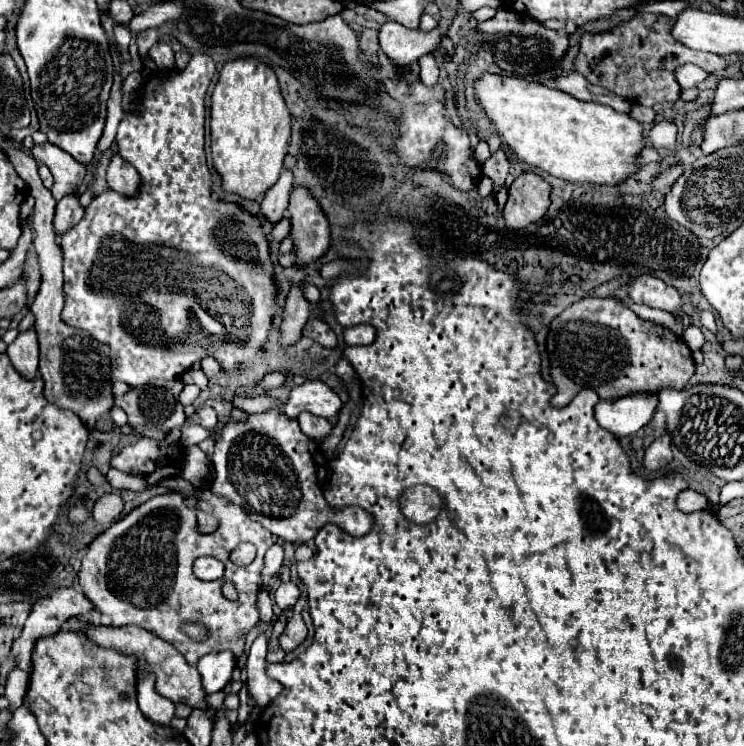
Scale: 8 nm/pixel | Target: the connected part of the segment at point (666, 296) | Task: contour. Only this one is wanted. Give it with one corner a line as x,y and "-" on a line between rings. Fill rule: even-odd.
652,276
634,278
630,282
628,290
630,290
630,296
632,296
634,302
646,304
650,308
660,308
660,310
666,310
666,312
682,308
678,290
672,288
672,286
666,286
658,278
652,278

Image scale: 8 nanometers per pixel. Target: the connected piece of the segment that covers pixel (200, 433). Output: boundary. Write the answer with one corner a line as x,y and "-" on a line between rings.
193,424
183,428
180,444
182,446
194,446
194,444
200,444
202,440
206,440
208,436
210,436
210,430

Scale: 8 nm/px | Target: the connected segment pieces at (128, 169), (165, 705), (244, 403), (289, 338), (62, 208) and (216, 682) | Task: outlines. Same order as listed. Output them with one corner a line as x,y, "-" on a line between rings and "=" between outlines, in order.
114,156
106,174
108,186
122,196
136,196
140,190
140,174
122,156
=
146,674
138,682
138,704
140,704
140,710
146,718
168,726
174,716
174,704
156,692
154,682
156,682
154,674
=
232,396
232,404
234,408
240,408
248,414
258,414
260,410
268,410
268,406
272,406
272,402
276,402
276,406
280,406
282,402
276,398
268,398
268,396
=
292,286
284,304
284,312
282,312
282,324
280,324
280,346
292,346
294,342
300,340
302,336
302,328
308,322
310,316
310,304
306,302
306,298
302,296
300,286
=
62,198
56,206
56,216
54,216
54,232
60,238
64,232
74,228
84,216
84,208
76,198
=
230,650
208,654
198,660
196,668
202,676
202,686
204,686
206,694
220,692
232,678
232,672
236,668
236,656

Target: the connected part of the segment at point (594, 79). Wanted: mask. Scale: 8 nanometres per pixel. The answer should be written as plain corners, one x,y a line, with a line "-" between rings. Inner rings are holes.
638,14
628,24
618,26
606,34
584,34
580,54
576,58
576,70
592,84
604,86
614,94
628,98
634,104
654,106
660,102
676,102
680,98
680,84
676,82
676,68
690,62
716,74
726,68
726,60
714,54
704,54
686,48
672,38
674,20
658,14

